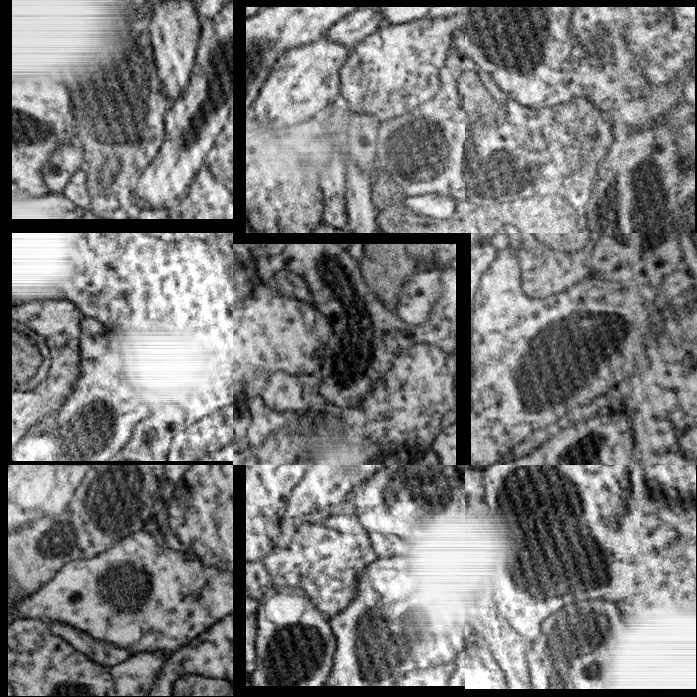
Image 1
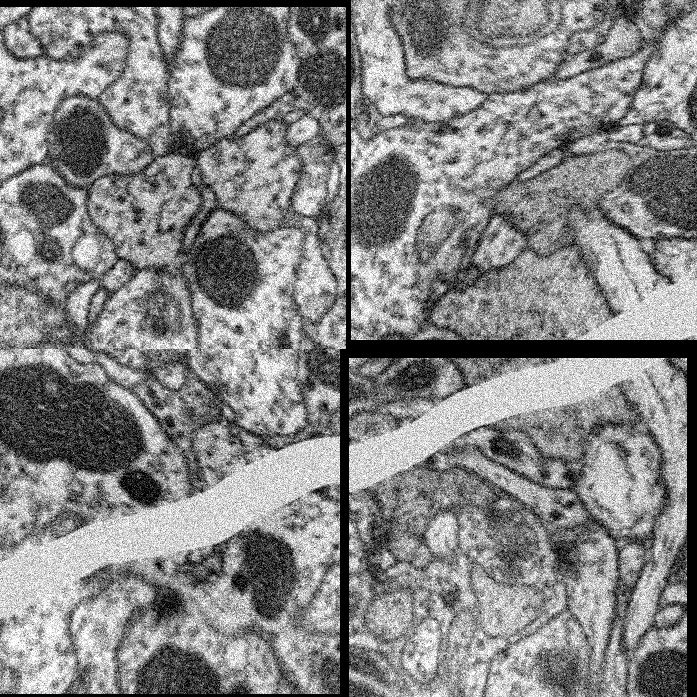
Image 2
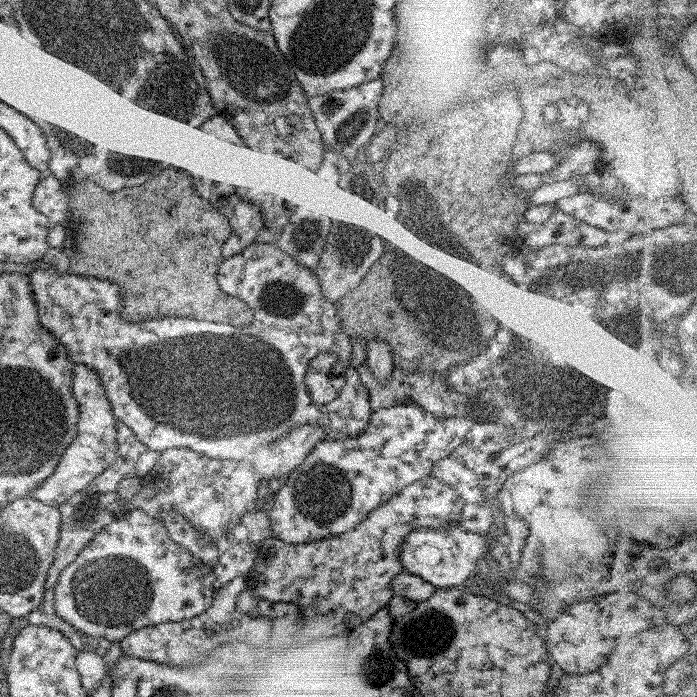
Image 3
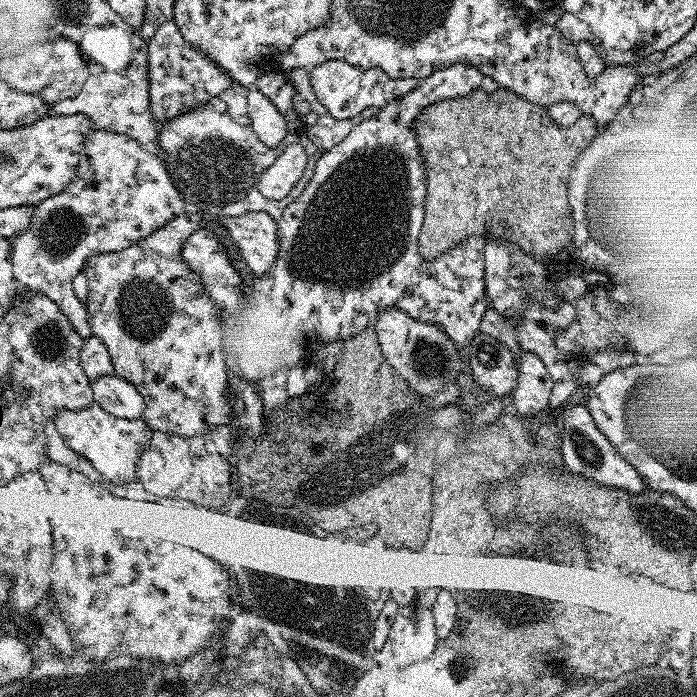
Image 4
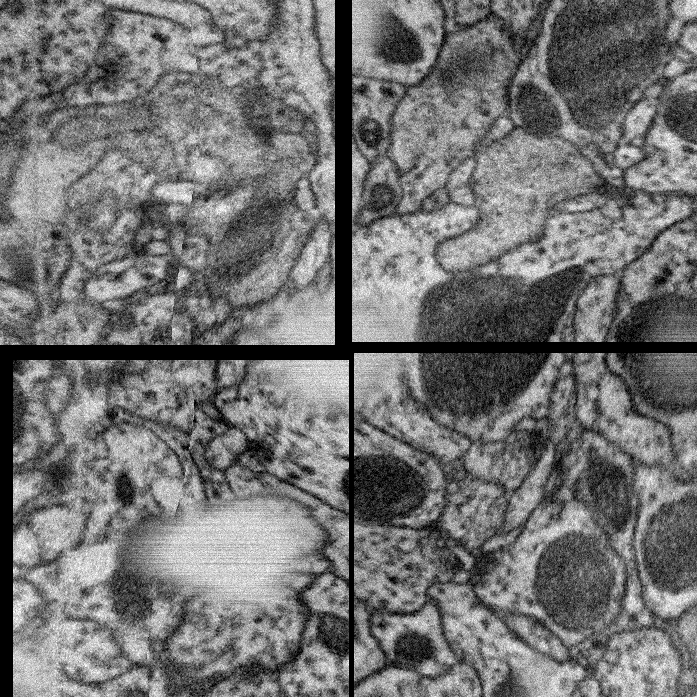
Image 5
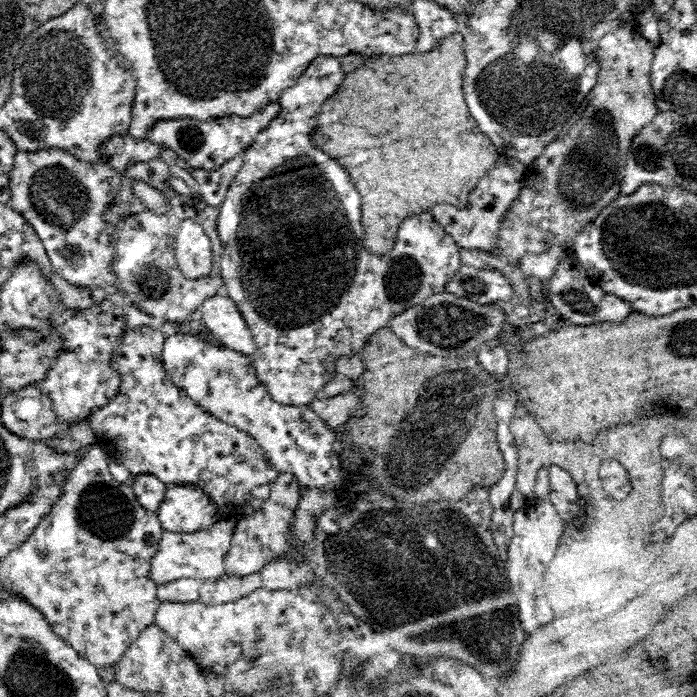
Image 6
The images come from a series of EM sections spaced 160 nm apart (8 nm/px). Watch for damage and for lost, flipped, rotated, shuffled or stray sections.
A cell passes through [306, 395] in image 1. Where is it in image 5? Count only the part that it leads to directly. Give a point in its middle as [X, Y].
[392, 408]

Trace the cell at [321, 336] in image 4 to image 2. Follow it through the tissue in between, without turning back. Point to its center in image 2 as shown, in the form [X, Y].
[393, 181]

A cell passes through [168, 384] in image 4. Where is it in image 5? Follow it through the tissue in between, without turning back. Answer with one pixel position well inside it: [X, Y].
[390, 564]

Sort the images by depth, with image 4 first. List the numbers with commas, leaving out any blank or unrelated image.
4, 6, 3, 5, 2, 1

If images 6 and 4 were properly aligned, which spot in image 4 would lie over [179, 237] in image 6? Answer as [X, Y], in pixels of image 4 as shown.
[275, 156]

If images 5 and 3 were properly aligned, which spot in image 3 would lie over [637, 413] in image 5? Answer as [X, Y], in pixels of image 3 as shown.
[43, 472]

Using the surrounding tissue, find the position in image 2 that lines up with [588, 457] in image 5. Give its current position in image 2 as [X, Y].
[333, 83]

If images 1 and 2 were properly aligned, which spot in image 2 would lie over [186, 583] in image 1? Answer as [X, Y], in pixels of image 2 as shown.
[220, 100]

